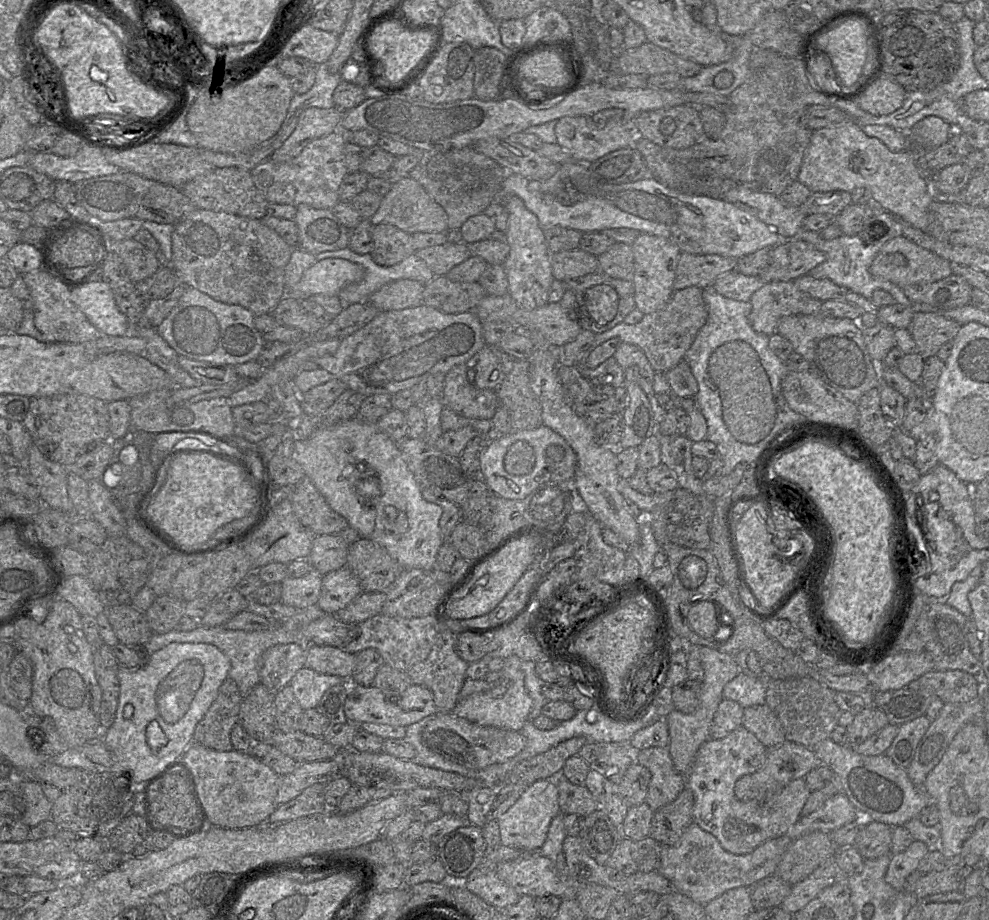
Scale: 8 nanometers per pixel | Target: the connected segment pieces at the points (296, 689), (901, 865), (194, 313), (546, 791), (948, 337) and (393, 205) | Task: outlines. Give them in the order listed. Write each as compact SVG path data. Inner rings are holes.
M304 666L295 674L289 685L291 686L294 696L299 702L301 708L307 710L317 708L324 693L331 687L343 682L346 681L339 676L325 675Z
M914 840L903 852L891 855L885 881L894 889L903 890L907 877L931 850L925 843Z
M185 287L176 306L156 330L179 356L236 366L258 360L264 345L265 341L255 326L254 318L251 311L240 305L224 304L193 287Z
M554 779L538 780L529 785L519 799L497 821L501 844L522 851L540 852L552 820L560 813L558 787Z
M916 312L907 329L916 343L917 352L925 360L936 355L945 343L952 341L961 326L935 312Z
M409 176L403 177L392 185L391 190L382 198L377 212L369 219L374 225L389 224L408 233L438 233L447 232L448 216L445 210L434 201L425 189Z

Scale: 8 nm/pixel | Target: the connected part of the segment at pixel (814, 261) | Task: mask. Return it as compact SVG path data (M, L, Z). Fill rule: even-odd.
M793 238L770 249L770 263L758 275L765 283L794 281L826 260L826 255L808 242Z

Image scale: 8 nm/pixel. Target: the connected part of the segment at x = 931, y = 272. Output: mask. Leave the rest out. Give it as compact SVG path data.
M903 235L890 240L881 247L869 272L875 278L889 281L901 289L912 284L936 282L953 274L952 264L948 260L918 246Z

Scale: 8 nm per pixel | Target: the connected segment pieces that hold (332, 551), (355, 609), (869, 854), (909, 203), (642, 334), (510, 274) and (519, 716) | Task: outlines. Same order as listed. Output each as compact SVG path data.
M339 535L316 536L308 560L324 576L347 566L349 546Z
M362 592L336 615L341 621L348 624L360 624L381 614L385 600L385 592Z
M870 820L860 827L854 847L864 859L890 854L892 828L885 823Z
M847 119L839 125L812 132L809 145L804 152L797 181L805 185L811 193L832 191L851 193L856 188L865 187L871 191L874 205L896 218L908 222L913 227L926 231L929 225L930 205L935 198L928 181L928 175L932 174L925 174L918 168L915 161L915 152L910 150L892 152L879 139L866 135L860 124Z
M690 286L673 293L670 300L661 309L647 314L643 319L630 325L624 322L603 333L596 334L591 347L583 353L578 366L583 366L589 354L603 342L619 338L621 342L639 347L646 355L650 365L658 374L665 374L685 359L699 330L706 323L708 310L703 297L703 289Z
M508 196L503 201L509 212L509 224L506 242L510 251L503 263L508 278L508 294L516 303L526 310L534 310L548 303L550 287L554 276L552 273L551 253L547 247L544 229L537 216L527 209L518 196Z
M517 656L505 658L504 667L500 671L501 677L497 681L489 683L490 690L474 693L460 700L452 713L478 725L520 731L528 720L533 707L533 700L525 687L521 660Z

